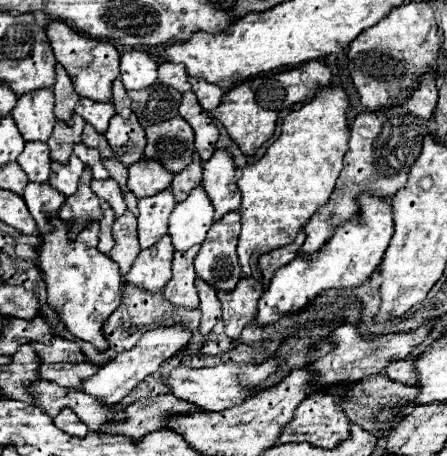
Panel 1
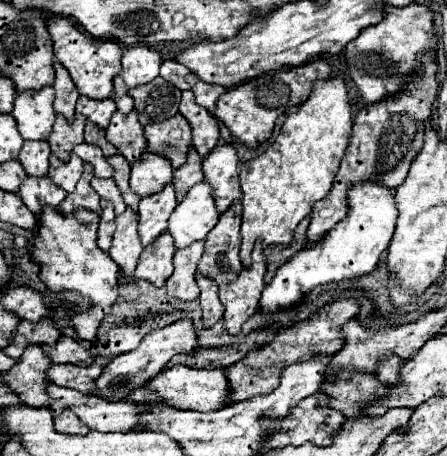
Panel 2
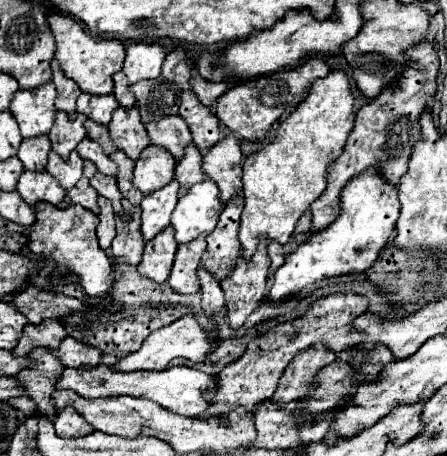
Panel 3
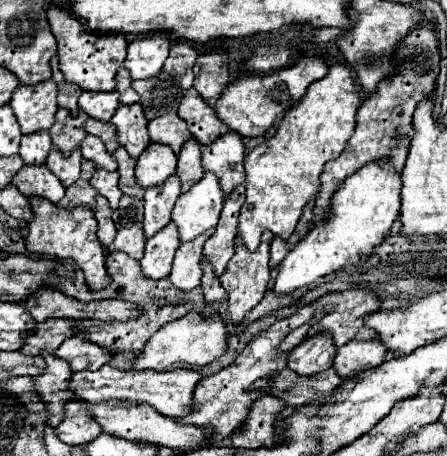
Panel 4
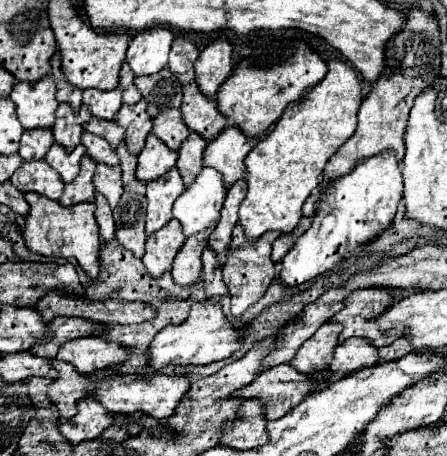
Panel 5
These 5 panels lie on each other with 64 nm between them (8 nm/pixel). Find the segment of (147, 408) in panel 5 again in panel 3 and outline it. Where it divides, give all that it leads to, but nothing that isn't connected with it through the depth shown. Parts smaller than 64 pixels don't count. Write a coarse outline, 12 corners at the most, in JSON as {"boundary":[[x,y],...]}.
{"boundary":[[174,366],[66,368],[58,388],[84,398],[148,398],[180,416],[208,408],[214,376]]}

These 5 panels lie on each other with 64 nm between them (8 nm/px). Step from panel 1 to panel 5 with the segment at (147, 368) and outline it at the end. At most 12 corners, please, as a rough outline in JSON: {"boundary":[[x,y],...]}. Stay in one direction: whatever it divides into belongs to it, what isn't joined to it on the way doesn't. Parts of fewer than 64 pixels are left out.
{"boundary":[[220,304],[160,330],[150,368],[212,364],[240,350]]}

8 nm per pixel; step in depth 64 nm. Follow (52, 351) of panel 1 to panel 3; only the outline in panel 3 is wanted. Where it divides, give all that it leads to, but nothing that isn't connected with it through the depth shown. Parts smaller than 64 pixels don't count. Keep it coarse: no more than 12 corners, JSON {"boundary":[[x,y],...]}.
{"boundary":[[64,338],[52,352],[68,368],[96,368],[102,352]]}

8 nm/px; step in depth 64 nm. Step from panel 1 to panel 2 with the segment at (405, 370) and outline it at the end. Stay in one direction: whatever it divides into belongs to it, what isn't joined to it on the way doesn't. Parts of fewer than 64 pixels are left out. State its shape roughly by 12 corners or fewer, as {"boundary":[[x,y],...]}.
{"boundary":[[398,356],[378,362],[374,376],[382,384],[394,384],[400,368]]}

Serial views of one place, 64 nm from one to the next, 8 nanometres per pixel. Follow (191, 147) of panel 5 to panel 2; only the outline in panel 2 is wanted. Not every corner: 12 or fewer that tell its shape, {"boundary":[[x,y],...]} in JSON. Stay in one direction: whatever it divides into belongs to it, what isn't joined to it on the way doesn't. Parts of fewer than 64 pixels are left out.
{"boundary":[[194,148],[174,170],[178,200],[204,180],[202,156]]}

